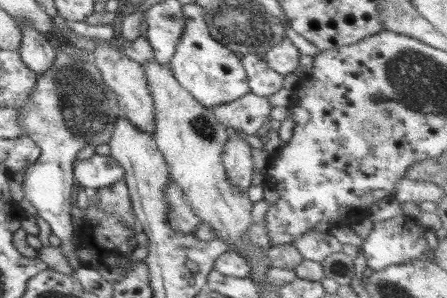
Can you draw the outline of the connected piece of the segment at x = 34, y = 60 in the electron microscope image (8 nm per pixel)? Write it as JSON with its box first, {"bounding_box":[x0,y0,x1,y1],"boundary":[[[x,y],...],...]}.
{"bounding_box":[17,21,56,76],"boundary":[[[17,21],[17,24],[21,27],[21,34],[23,34],[18,52],[26,67],[32,69],[37,76],[49,71],[53,67],[53,59],[56,57],[53,45],[43,35],[39,35],[33,27],[29,27],[21,21]]]}

